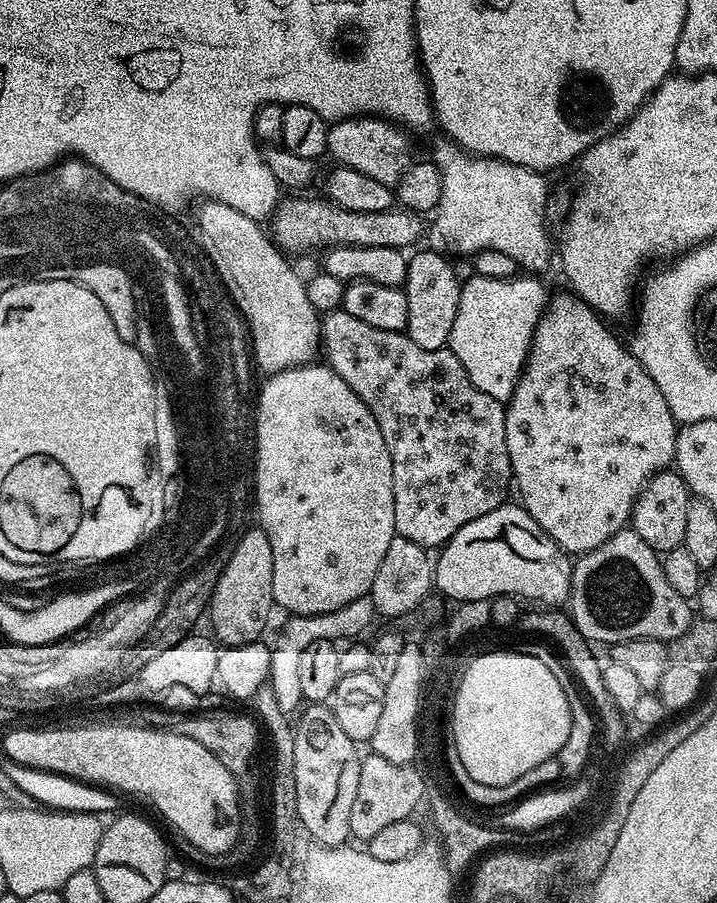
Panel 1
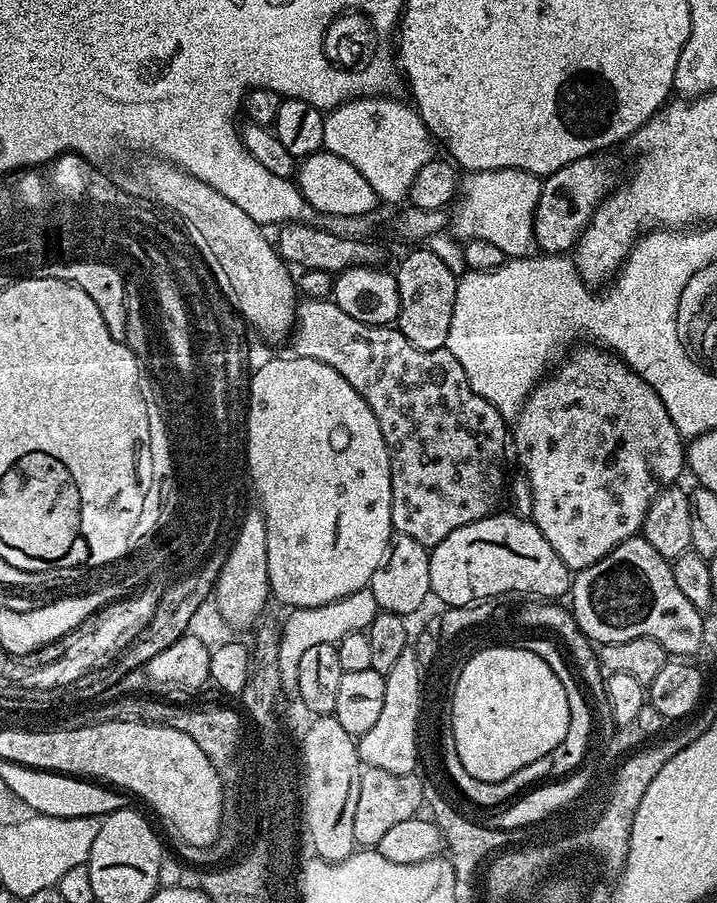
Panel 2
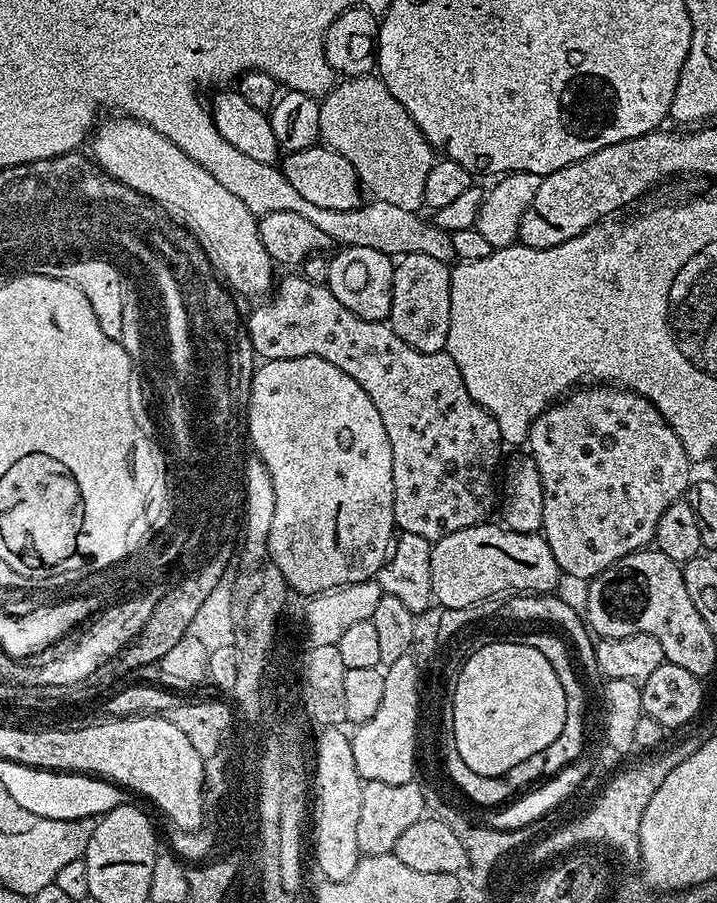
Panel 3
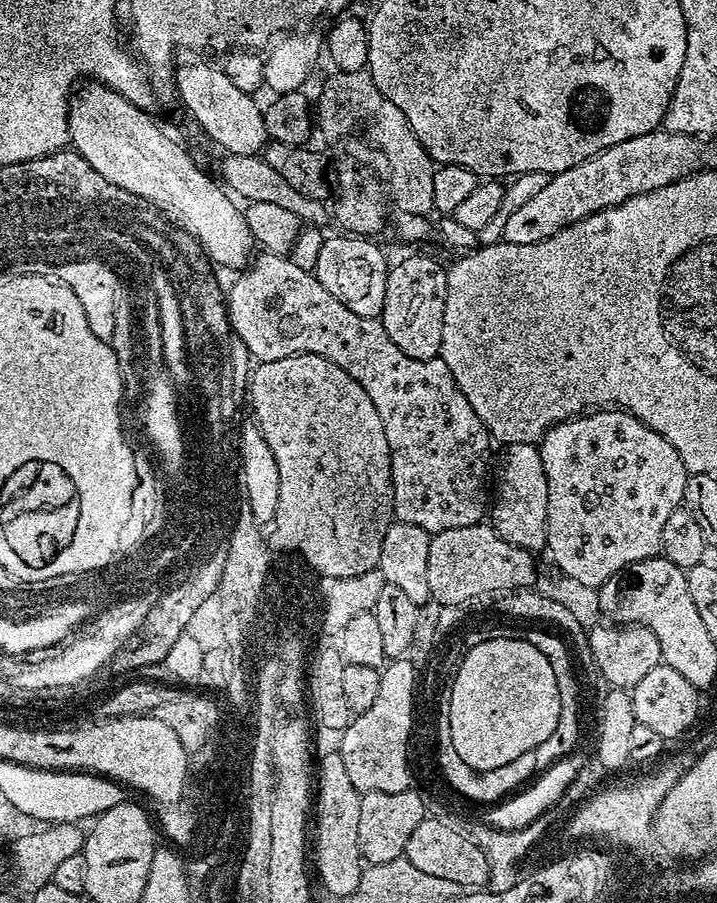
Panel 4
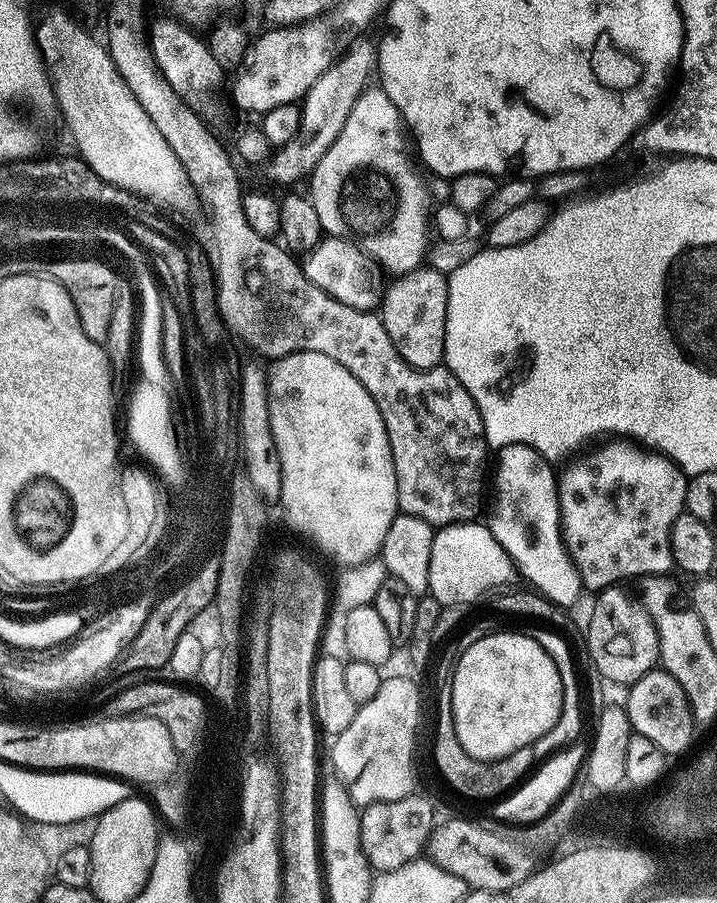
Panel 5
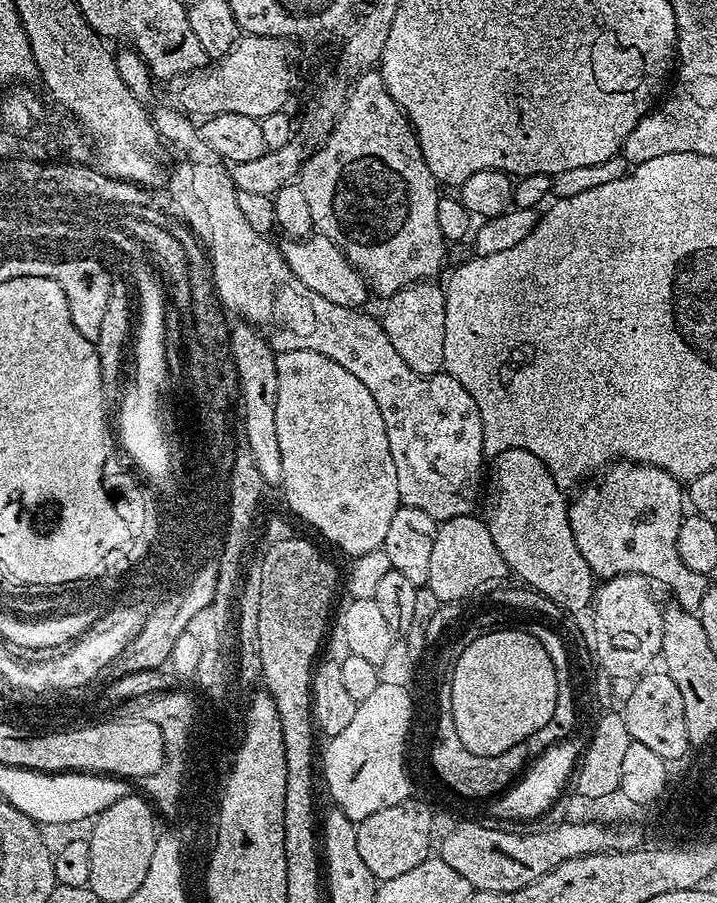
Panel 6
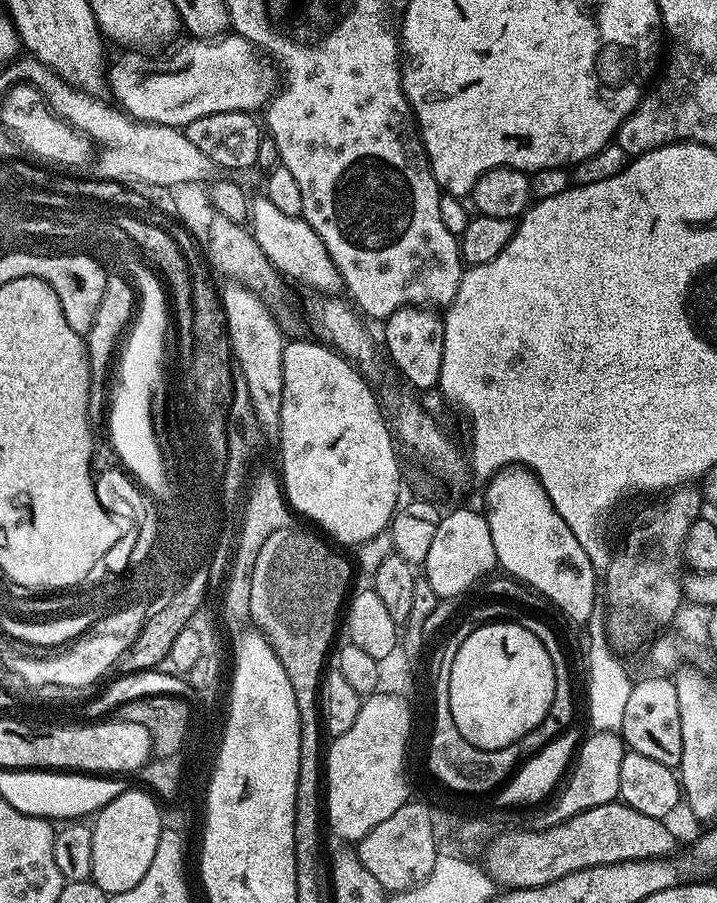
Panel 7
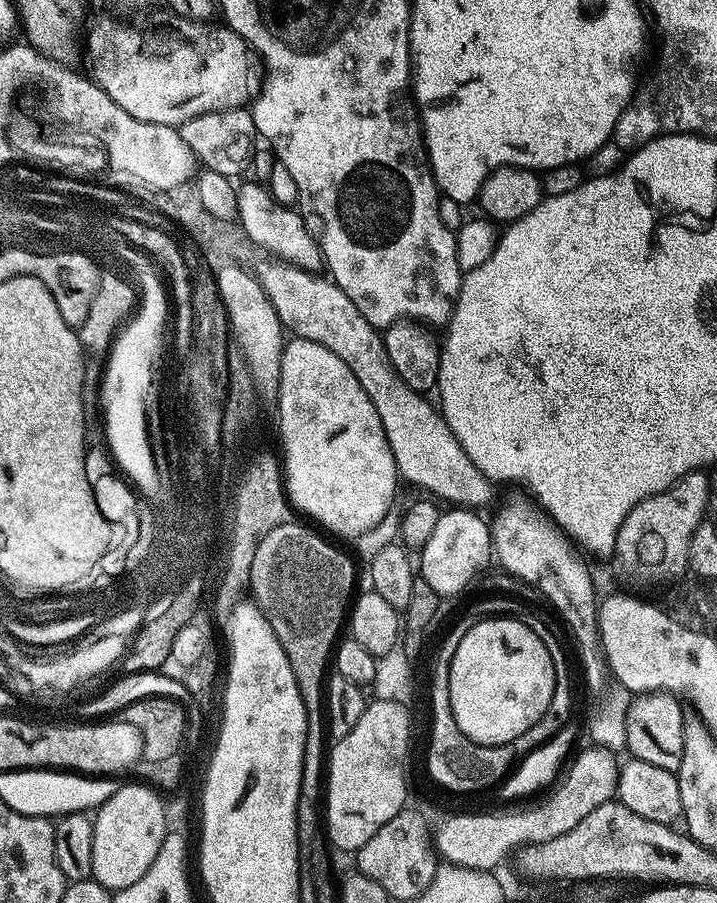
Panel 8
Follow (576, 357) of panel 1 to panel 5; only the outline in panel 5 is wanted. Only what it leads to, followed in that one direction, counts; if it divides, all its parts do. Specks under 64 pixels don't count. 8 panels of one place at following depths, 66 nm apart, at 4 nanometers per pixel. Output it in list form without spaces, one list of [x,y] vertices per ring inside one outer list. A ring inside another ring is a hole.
[[[616,438],[613,444],[604,444],[589,456],[576,460],[559,473],[560,532],[573,566],[581,576],[583,587],[603,590],[622,581],[641,576],[659,576],[673,571],[670,550],[670,530],[674,518],[685,511],[684,499],[689,477],[676,463],[636,442]]]

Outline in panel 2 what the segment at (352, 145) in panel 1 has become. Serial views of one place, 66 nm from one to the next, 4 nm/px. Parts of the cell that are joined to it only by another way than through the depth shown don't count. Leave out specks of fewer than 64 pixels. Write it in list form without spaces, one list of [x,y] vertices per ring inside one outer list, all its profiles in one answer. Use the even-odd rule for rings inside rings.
[[[392,96],[353,97],[344,104],[335,105],[324,118],[323,149],[345,158],[350,166],[355,166],[358,172],[374,187],[377,199],[388,202],[405,201],[414,177],[426,162],[435,159],[437,148],[435,137],[429,134],[428,128],[422,122],[421,116],[408,105],[392,99]]]

